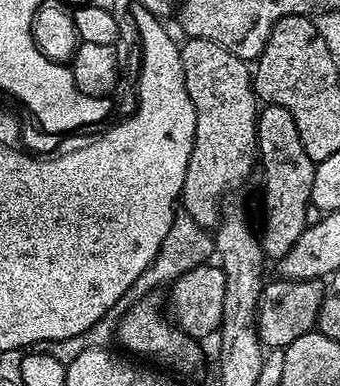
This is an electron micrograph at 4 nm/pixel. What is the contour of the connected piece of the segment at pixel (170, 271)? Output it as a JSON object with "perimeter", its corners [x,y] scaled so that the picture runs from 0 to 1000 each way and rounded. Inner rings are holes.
{"perimeter":[[[538,544],[518,547],[509,557],[503,593],[491,601],[491,614],[479,622],[479,632],[471,635],[456,674],[421,699],[418,712],[385,736],[385,746],[365,756],[362,767],[318,801],[291,832],[282,832],[268,850],[256,850],[256,858],[238,860],[229,870],[188,873],[185,881],[109,883],[97,907],[109,915],[153,922],[174,938],[203,946],[209,933],[221,933],[224,922],[232,922],[241,912],[318,899],[341,868],[341,850],[359,819],[406,777],[426,772],[435,759],[459,754],[468,746],[462,744],[468,736],[479,736],[479,741],[503,736],[538,705],[606,687],[632,661],[635,619],[629,609],[579,580],[574,570],[565,570],[562,560]]]}

